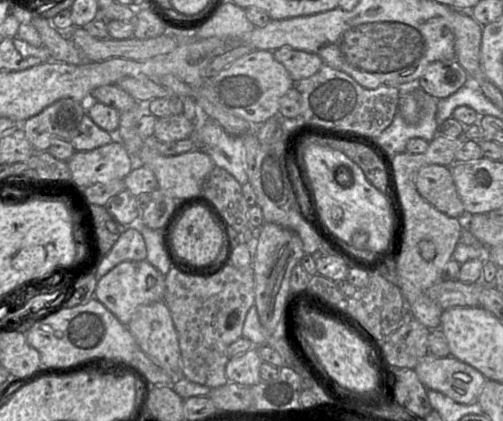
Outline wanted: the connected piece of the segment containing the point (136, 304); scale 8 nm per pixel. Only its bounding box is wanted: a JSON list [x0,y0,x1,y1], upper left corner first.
[94,259,165,326]

